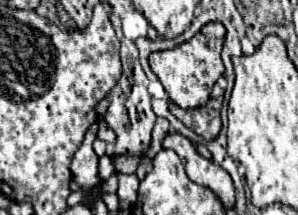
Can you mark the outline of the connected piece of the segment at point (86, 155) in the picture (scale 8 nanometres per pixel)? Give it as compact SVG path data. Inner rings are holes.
M97 123L91 125L89 133L85 135L81 147L75 151L73 161L71 161L71 173L73 173L73 181L79 187L95 187L99 183L99 175L97 175L97 163L99 157L95 155L91 143L95 139L95 131L97 131Z

